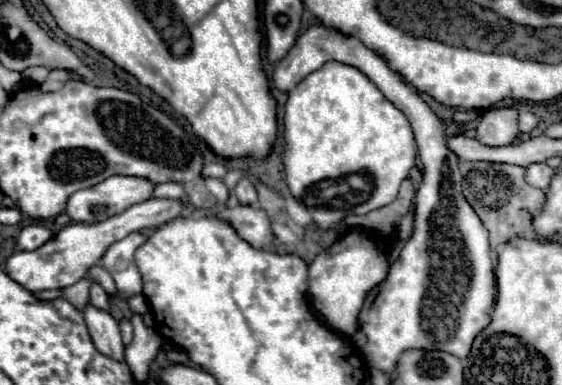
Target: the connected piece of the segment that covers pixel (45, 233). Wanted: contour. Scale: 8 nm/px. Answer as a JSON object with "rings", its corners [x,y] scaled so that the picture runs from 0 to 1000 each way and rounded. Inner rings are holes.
{"rings":[[[55,582],[48,592],[41,592],[41,603],[30,618],[30,639],[37,649],[66,649],[69,639],[77,639],[80,629],[87,629],[94,618],[94,603],[84,587],[73,582]]]}

